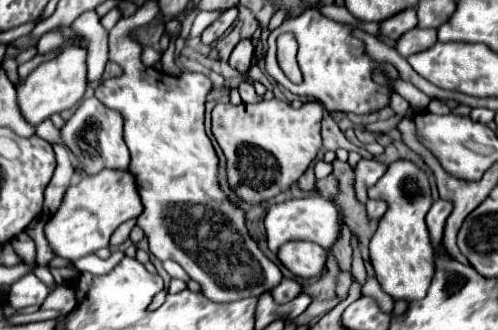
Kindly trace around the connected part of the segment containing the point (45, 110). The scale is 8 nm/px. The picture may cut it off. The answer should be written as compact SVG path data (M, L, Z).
M65 45L61 55L53 61L41 63L27 79L23 85L17 87L17 105L27 123L33 127L39 125L41 121L49 119L53 113L61 113L65 109L75 107L85 93L87 87L87 51L83 47L71 47Z

